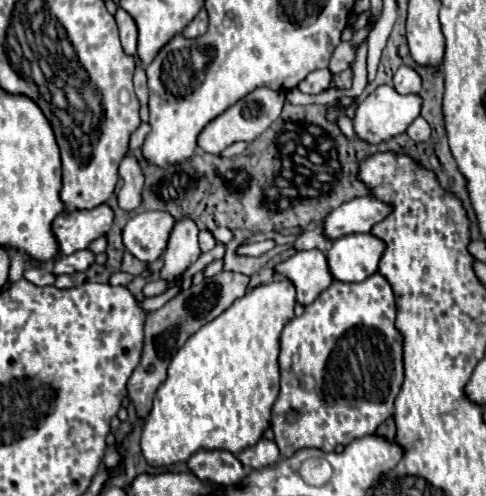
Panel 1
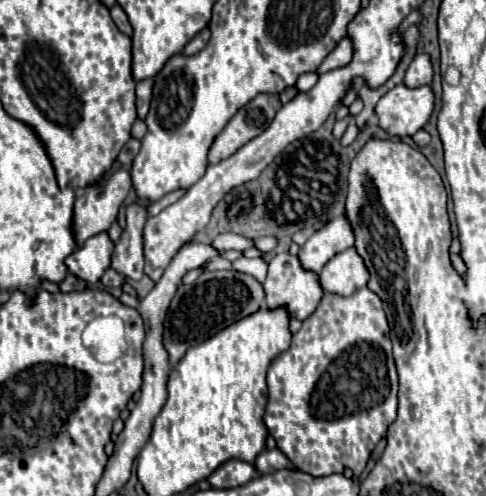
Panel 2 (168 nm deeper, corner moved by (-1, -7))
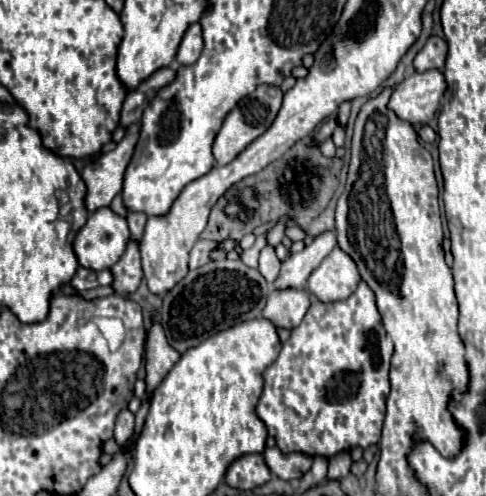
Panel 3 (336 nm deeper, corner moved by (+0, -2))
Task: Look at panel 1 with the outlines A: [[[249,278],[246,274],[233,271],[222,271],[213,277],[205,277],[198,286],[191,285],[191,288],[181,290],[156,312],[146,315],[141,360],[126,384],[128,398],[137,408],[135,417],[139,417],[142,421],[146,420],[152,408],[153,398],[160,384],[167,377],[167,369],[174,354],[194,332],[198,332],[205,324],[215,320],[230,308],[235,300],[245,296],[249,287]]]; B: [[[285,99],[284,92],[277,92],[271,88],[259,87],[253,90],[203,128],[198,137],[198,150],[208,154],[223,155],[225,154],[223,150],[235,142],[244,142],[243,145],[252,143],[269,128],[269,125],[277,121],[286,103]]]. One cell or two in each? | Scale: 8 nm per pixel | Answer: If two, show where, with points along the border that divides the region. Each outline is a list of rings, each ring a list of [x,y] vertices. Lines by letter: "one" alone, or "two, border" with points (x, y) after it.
A: one
B: one

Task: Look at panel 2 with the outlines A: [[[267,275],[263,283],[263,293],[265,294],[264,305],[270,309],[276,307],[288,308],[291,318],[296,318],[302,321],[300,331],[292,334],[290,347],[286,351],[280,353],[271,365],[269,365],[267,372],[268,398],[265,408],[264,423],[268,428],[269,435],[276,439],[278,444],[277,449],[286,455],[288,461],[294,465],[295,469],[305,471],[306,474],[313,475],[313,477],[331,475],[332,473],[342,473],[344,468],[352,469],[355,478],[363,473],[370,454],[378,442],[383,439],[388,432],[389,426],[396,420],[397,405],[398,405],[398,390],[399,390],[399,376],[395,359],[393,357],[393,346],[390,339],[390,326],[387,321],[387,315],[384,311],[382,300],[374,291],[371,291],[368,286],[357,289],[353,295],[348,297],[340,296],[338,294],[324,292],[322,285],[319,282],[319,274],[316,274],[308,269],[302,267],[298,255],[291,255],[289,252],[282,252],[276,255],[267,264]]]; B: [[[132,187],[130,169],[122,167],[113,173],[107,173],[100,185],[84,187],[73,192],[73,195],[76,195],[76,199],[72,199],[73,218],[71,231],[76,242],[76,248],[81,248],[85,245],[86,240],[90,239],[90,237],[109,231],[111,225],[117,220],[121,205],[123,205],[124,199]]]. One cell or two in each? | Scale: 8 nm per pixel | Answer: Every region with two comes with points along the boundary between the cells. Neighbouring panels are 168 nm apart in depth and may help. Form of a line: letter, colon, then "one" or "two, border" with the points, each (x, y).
A: two, border (324, 292), (316, 308), (302, 321)
B: one

